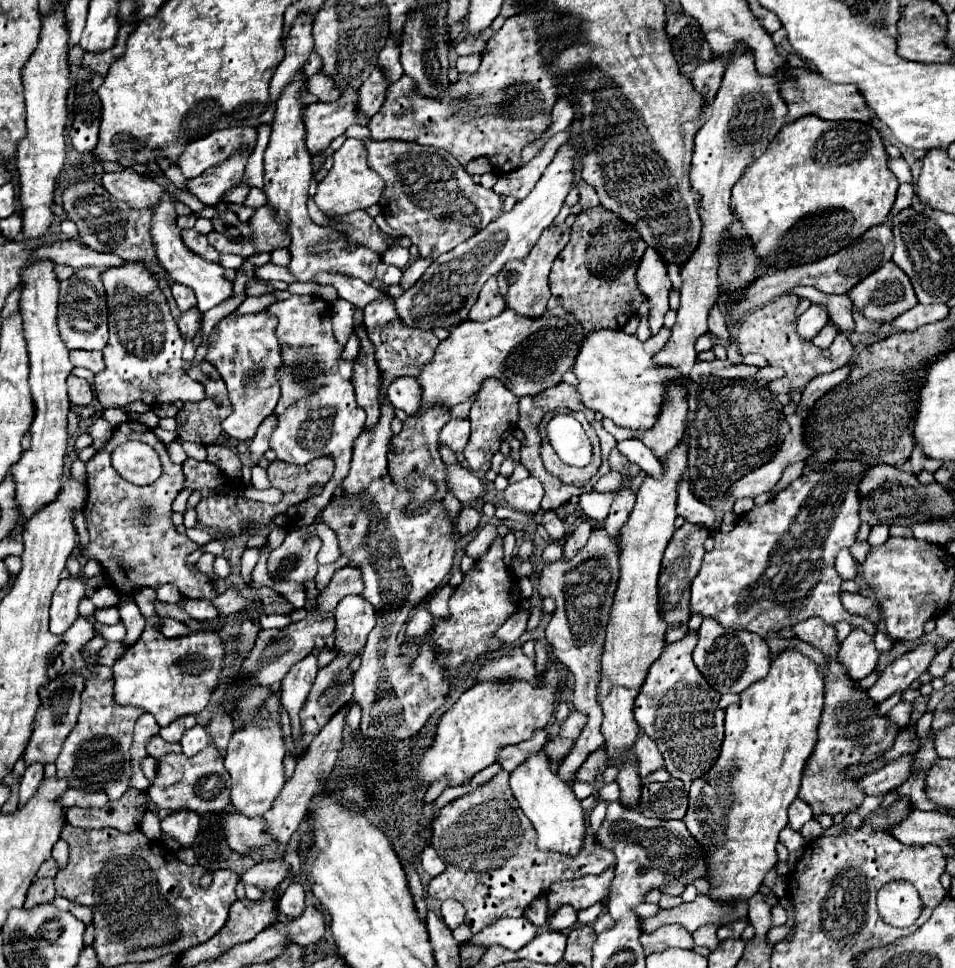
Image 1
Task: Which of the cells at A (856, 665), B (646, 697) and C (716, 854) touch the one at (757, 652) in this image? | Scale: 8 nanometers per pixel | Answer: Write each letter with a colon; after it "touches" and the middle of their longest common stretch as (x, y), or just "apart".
A: apart
B: touches (699, 671)
C: touches (759, 679)

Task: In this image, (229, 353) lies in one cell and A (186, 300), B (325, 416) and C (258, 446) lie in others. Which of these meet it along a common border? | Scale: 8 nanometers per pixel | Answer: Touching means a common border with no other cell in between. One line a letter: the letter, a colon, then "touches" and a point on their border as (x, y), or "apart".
A: apart
B: touches (279, 356)
C: touches (258, 428)

